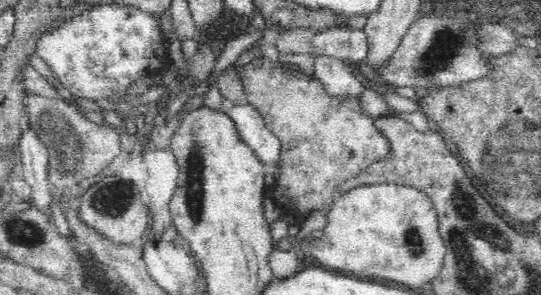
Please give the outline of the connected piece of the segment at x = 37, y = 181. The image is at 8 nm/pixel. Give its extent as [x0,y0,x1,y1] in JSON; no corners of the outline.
[17,123,53,219]

